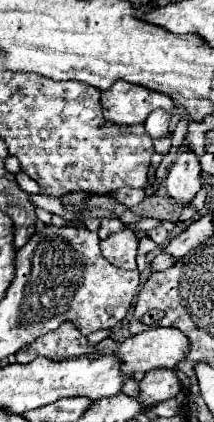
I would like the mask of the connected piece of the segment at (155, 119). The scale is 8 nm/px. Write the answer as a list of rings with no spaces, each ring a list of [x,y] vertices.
[[[154,110],[154,112],[146,118],[144,128],[146,128],[146,132],[148,132],[152,138],[166,138],[170,118],[172,118],[172,114],[166,114],[164,110]]]

